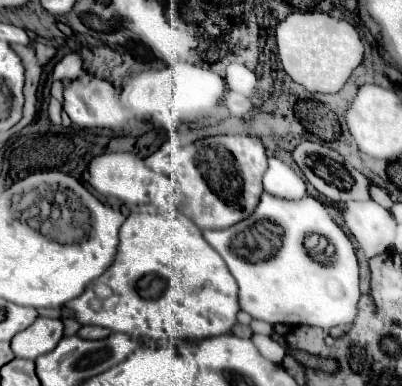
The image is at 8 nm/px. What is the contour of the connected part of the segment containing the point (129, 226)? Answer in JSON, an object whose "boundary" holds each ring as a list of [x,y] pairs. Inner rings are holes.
{"boundary":[[[130,213],[126,223],[122,225],[120,229],[120,247],[118,247],[118,259],[114,261],[114,267],[110,267],[102,277],[98,277],[94,283],[90,283],[90,287],[86,287],[86,291],[74,299],[74,303],[66,303],[66,307],[74,309],[74,319],[80,321],[82,325],[100,325],[100,327],[106,327],[110,331],[116,331],[116,333],[126,333],[134,339],[206,339],[210,335],[224,335],[224,333],[230,333],[232,327],[236,325],[236,317],[238,317],[238,311],[240,311],[240,305],[238,305],[238,285],[236,285],[236,279],[232,277],[232,273],[228,271],[224,259],[204,241],[202,237],[202,231],[198,227],[194,227],[194,223],[188,219],[188,217],[170,217],[166,213]],[[102,287],[108,287],[112,293],[108,297],[98,297],[94,293],[94,289],[100,289]]]}

